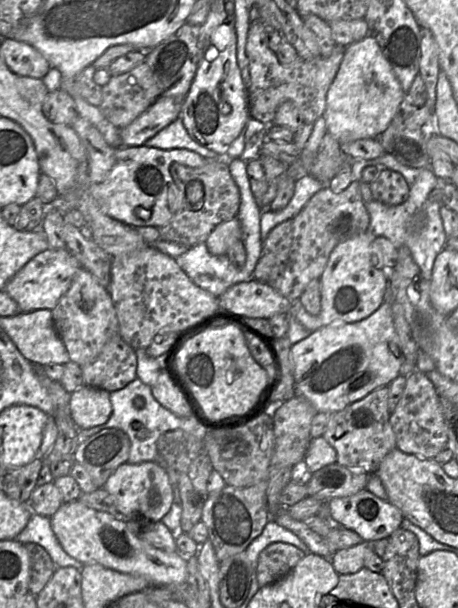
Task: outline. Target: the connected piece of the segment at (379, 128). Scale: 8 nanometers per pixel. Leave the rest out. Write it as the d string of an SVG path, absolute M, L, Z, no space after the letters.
M368 35L345 49L327 93L323 113L326 130L340 144L359 139L377 139L392 122L405 95L377 41Z

